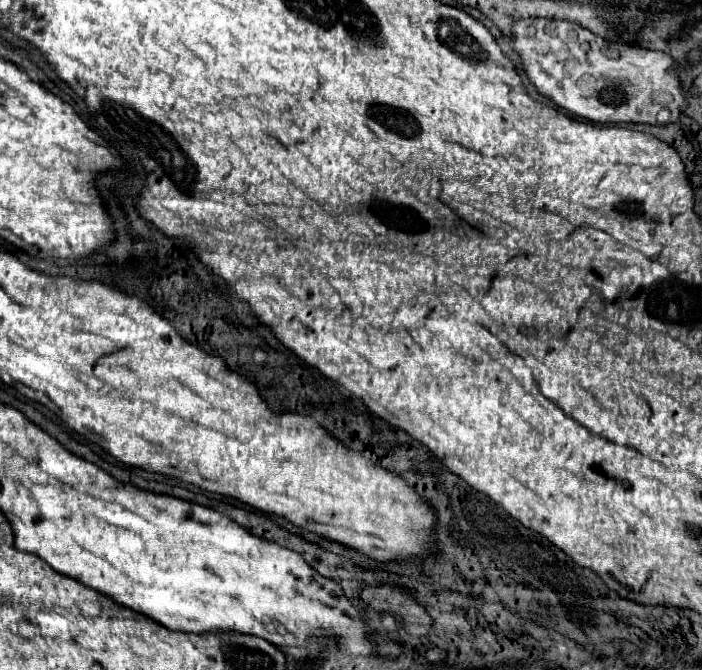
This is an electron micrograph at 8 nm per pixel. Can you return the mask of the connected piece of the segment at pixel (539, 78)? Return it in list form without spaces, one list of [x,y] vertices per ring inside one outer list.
[[[522,18],[518,22],[512,22],[510,32],[512,32],[512,48],[520,56],[522,68],[528,80],[534,84],[536,92],[574,116],[602,124],[606,122],[670,124],[670,122],[678,122],[680,108],[686,106],[686,100],[680,90],[678,70],[670,72],[674,60],[664,52],[654,52],[618,40],[608,40],[592,34],[590,30],[582,28],[576,22],[566,22],[566,20]]]

